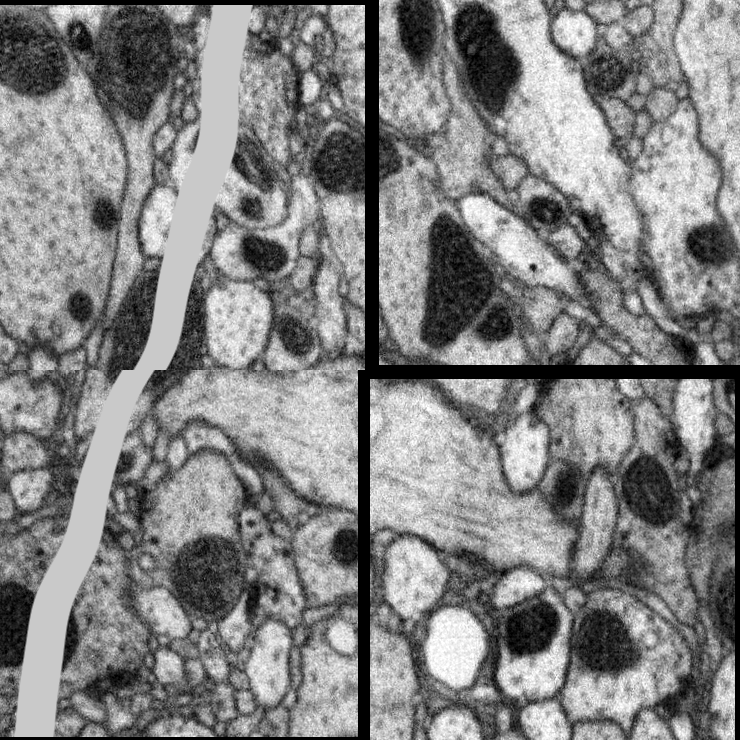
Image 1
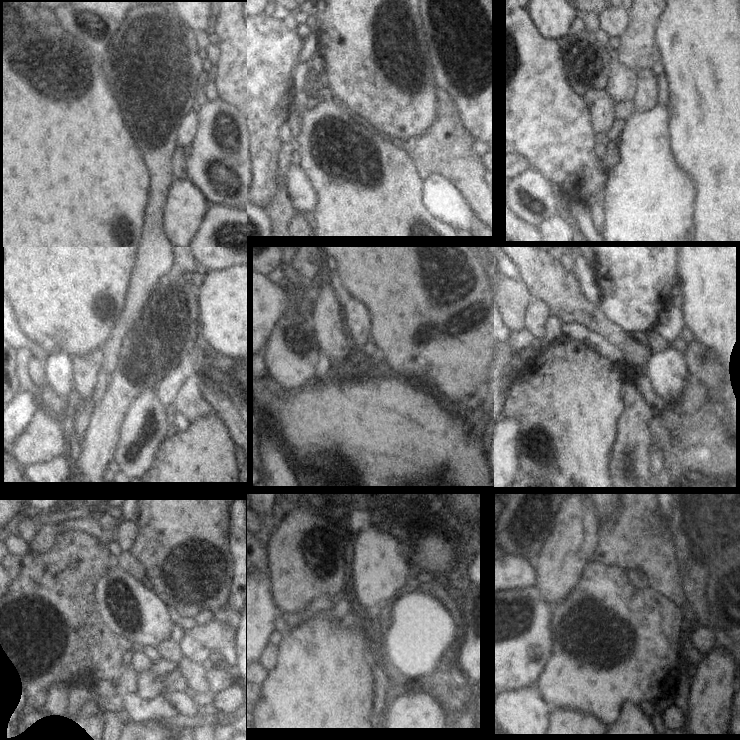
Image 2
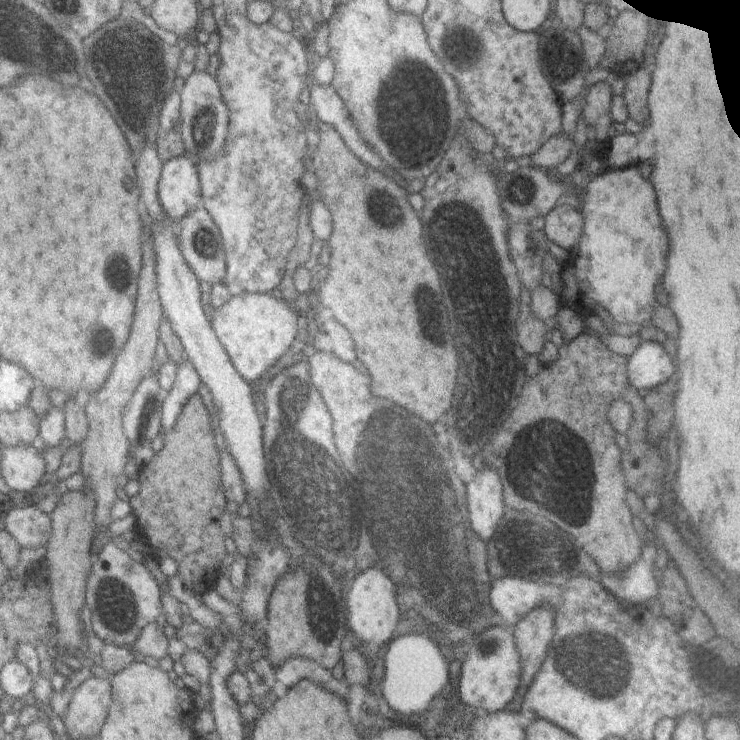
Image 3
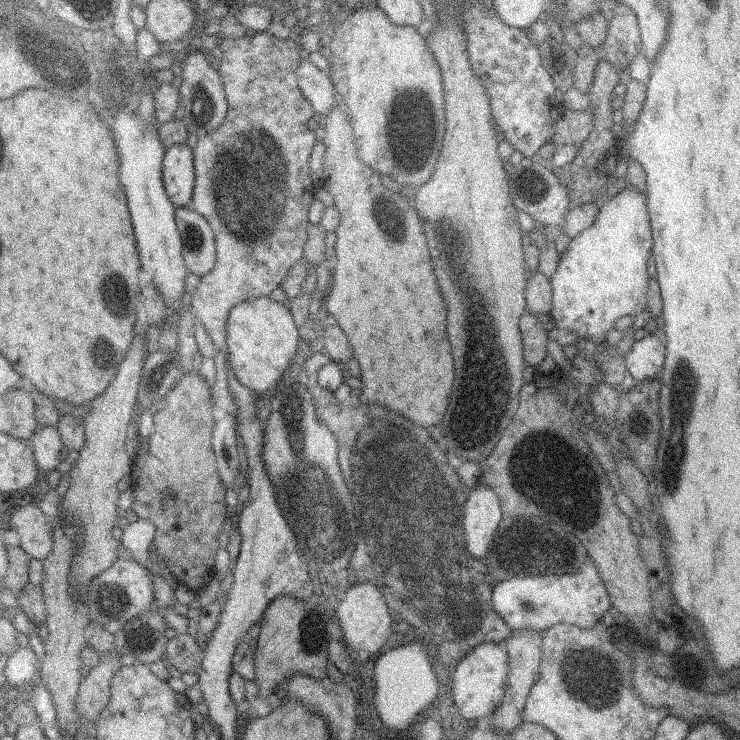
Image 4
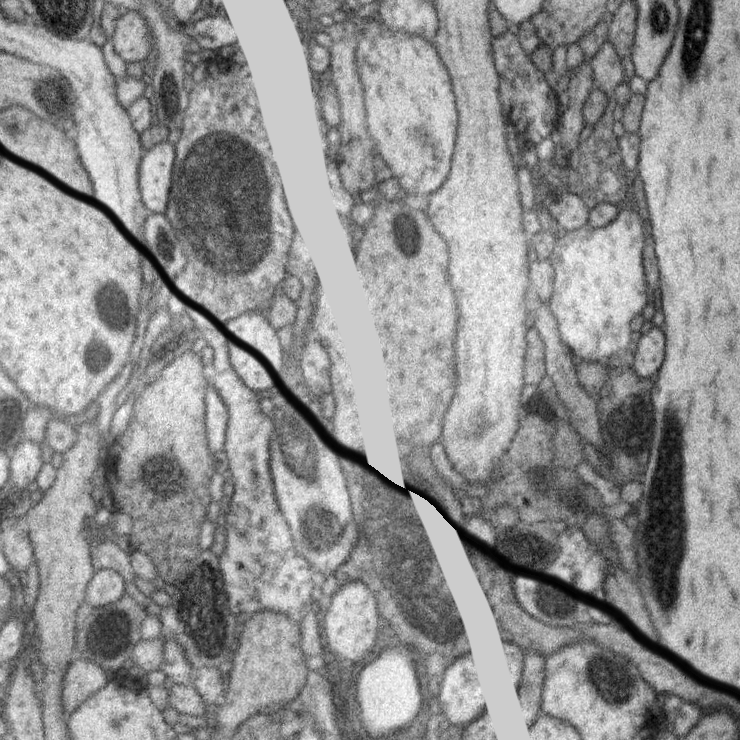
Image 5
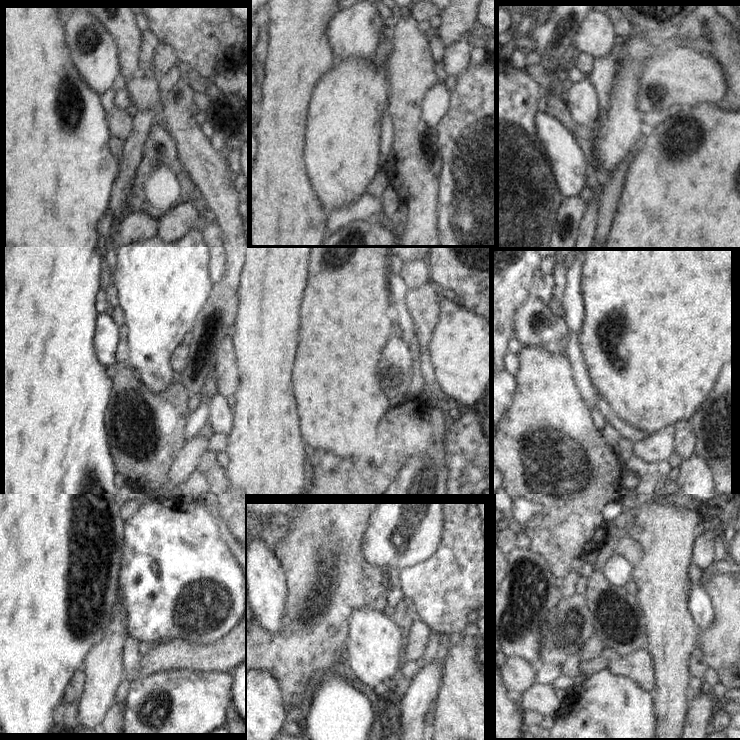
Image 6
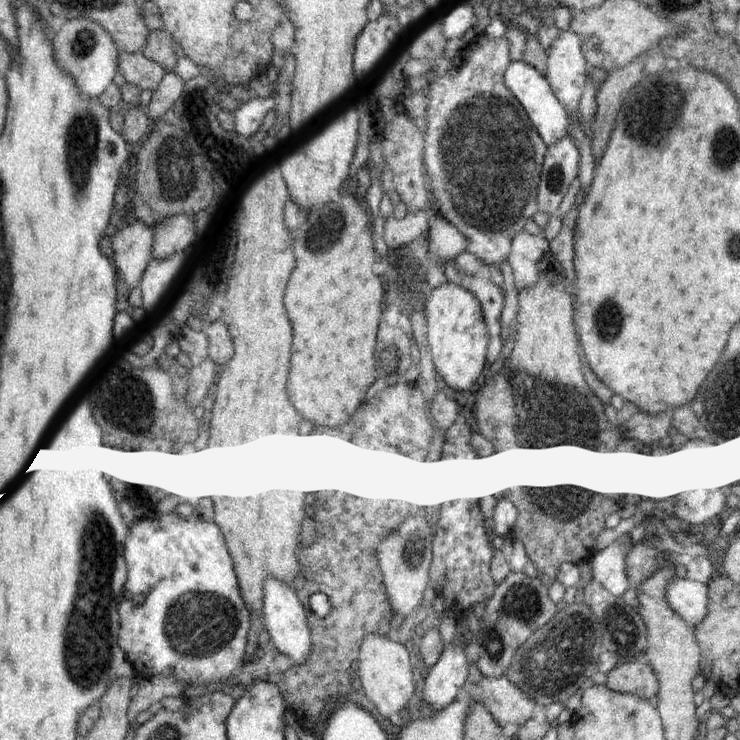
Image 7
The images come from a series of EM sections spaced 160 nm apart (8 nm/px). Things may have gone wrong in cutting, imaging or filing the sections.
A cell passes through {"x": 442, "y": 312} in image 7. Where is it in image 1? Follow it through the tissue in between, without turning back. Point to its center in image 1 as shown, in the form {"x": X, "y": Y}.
{"x": 238, "y": 318}

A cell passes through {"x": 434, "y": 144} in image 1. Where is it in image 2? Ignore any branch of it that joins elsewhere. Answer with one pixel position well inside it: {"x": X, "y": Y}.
{"x": 447, "y": 149}

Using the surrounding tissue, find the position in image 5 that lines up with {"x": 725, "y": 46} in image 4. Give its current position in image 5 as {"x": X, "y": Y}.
{"x": 727, "y": 48}

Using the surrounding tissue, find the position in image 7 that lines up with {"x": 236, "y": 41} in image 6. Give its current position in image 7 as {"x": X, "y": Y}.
{"x": 247, "y": 33}

